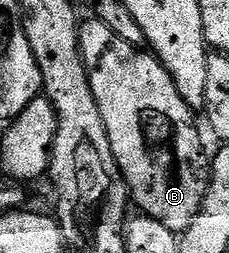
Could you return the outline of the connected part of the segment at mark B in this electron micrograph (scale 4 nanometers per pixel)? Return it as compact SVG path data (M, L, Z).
M95 16L89 18L89 22L84 20L80 23L80 55L86 68L86 76L90 80L90 92L94 92L98 112L102 112L102 124L106 124L106 132L110 136L110 148L114 152L114 160L128 185L131 201L134 203L135 209L136 206L140 209L137 211L141 215L158 220L158 224L166 224L166 228L170 228L172 234L182 236L194 224L194 218L198 216L198 212L202 208L202 200L208 191L210 177L210 158L209 155L204 155L204 142L200 139L200 130L196 127L195 120L192 119L195 118L194 112L186 104L186 100L182 100L182 96L178 96L178 88L174 84L170 72L166 72L166 68L157 60L155 54L147 49L126 44L126 40L121 40L116 33L110 32L110 28L106 28L106 24L102 24L99 18Z

